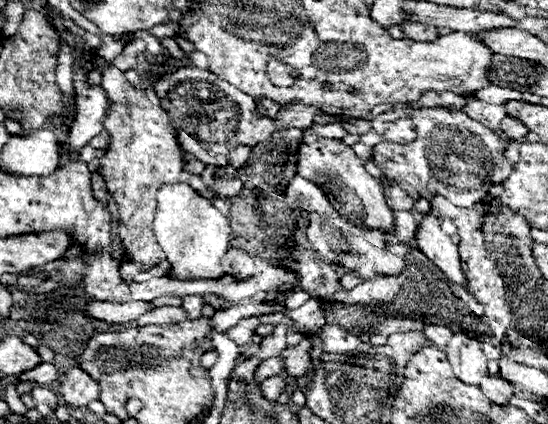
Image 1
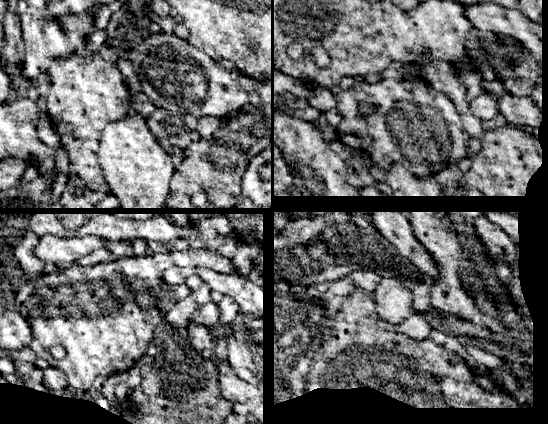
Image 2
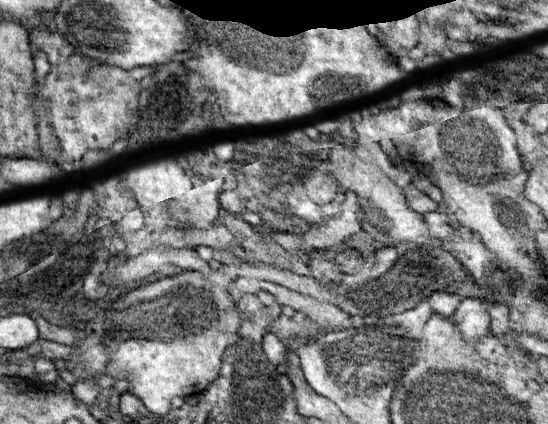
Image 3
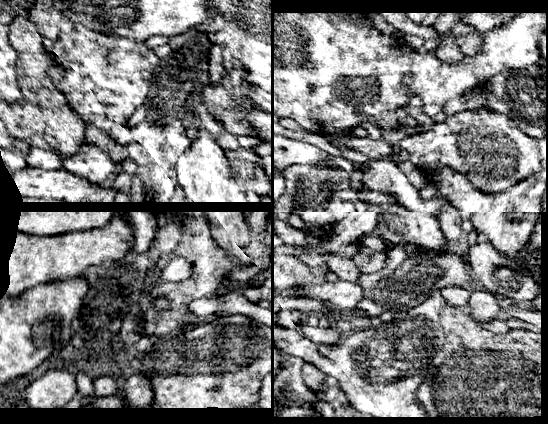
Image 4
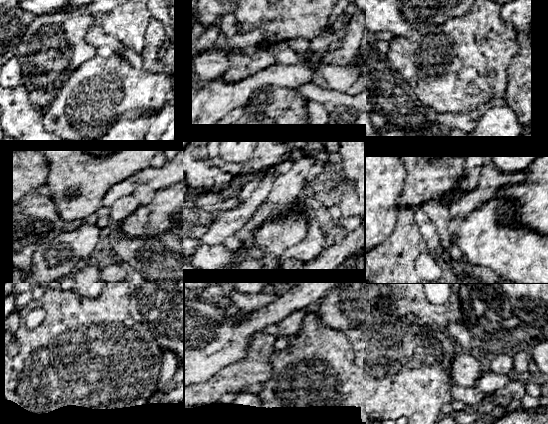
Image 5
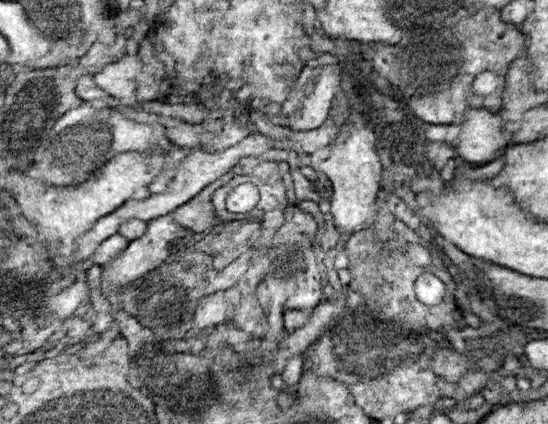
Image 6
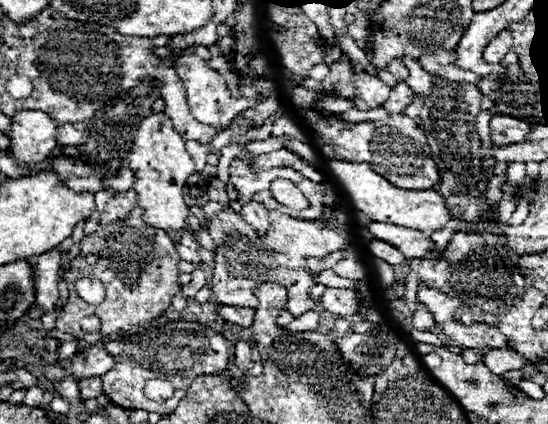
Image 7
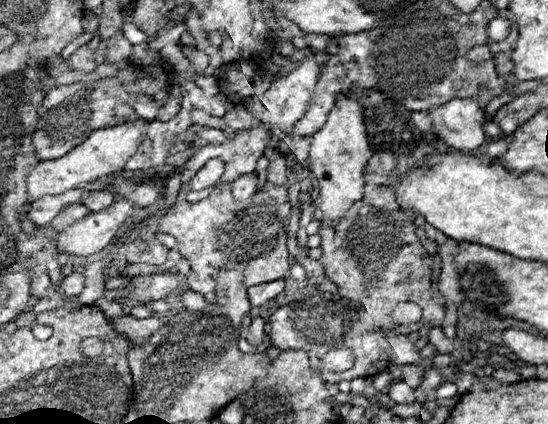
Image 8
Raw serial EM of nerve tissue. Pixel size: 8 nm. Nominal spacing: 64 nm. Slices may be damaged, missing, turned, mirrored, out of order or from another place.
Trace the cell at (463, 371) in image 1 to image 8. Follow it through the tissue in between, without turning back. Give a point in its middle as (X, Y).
(39, 280)

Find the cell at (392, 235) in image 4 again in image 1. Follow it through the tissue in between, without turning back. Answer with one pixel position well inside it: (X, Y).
(361, 199)

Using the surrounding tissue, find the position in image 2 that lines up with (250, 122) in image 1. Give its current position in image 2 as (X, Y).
(220, 92)

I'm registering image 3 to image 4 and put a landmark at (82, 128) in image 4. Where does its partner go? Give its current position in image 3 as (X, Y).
(36, 134)

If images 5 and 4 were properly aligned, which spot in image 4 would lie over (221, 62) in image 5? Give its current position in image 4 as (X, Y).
(371, 143)

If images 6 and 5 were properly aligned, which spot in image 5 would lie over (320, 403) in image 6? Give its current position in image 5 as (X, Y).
(319, 354)

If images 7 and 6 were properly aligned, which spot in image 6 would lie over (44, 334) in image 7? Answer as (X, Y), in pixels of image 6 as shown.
(479, 332)

